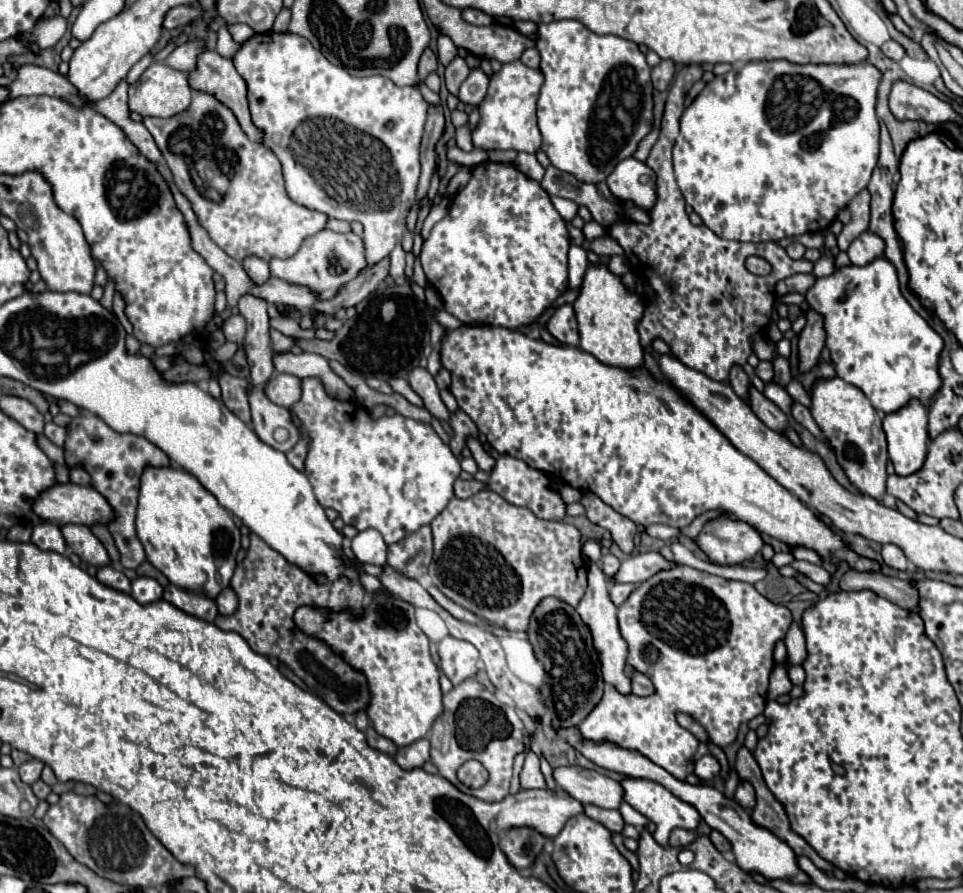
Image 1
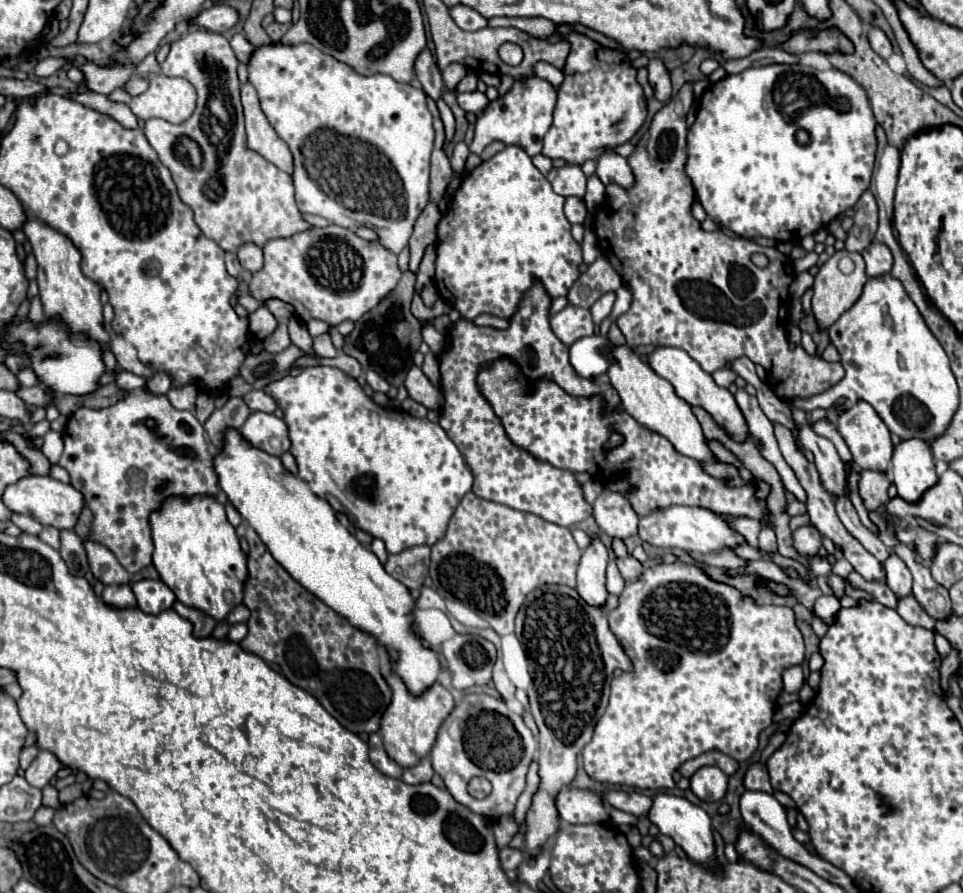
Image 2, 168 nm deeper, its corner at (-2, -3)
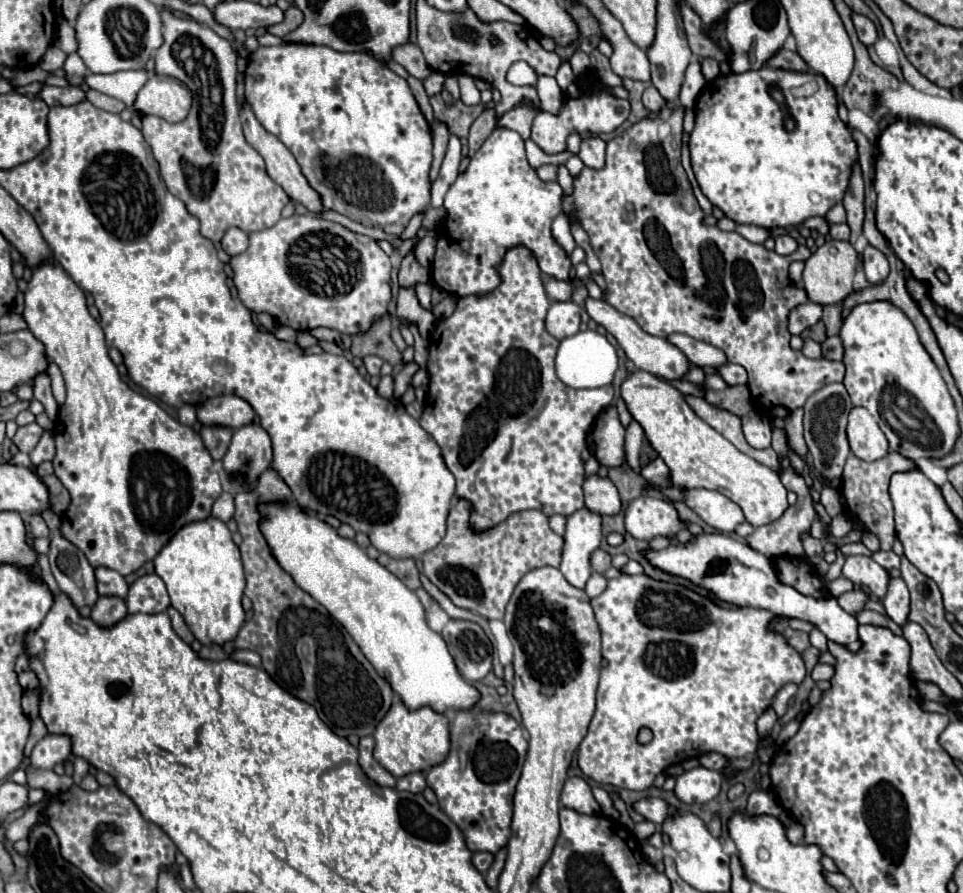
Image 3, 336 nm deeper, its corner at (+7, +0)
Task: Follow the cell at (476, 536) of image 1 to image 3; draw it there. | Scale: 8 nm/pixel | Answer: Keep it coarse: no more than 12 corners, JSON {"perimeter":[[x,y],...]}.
{"perimeter":[[457,499],[423,573],[457,607],[503,619],[523,575],[559,567],[541,511],[487,531]]}

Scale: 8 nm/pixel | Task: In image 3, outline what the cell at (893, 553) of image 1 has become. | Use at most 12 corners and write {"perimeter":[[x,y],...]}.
{"perimeter":[[889,577],[883,605],[897,625],[907,623],[909,589]]}

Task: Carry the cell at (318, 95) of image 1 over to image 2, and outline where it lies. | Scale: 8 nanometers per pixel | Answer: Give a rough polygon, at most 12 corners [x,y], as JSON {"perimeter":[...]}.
{"perimeter":[[312,44],[248,62],[298,210],[398,254],[430,198],[424,90]]}

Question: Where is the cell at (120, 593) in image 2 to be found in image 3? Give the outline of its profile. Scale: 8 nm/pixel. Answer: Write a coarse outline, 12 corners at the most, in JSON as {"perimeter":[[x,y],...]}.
{"perimeter":[[99,597],[91,619],[111,627],[127,615],[121,597]]}

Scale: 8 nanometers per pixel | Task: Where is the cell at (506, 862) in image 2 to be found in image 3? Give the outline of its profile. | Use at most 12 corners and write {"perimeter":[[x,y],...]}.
{"perimeter":[[487,851],[473,855],[473,865],[485,875],[495,859]]}

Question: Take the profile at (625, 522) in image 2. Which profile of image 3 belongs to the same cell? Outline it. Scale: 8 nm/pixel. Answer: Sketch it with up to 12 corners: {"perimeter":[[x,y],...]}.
{"perimeter":[[591,475],[583,483],[585,507],[597,515],[623,509],[617,487]]}

